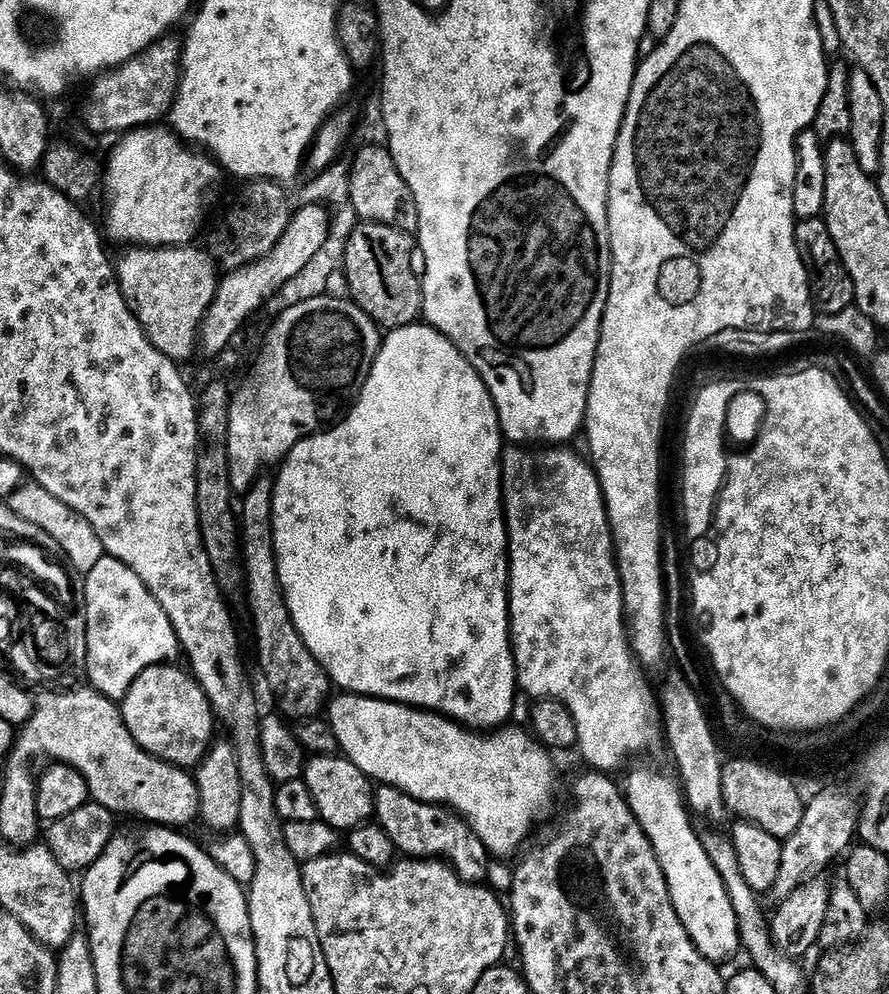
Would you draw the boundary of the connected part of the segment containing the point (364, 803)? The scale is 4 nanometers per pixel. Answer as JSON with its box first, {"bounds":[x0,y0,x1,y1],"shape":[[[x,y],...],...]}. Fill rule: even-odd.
{"bounds":[302,755,376,830],"shape":[[[313,755],[304,765],[302,779],[310,794],[314,794],[314,800],[320,810],[319,819],[331,828],[351,830],[373,819],[376,810],[373,781],[343,755]]]}

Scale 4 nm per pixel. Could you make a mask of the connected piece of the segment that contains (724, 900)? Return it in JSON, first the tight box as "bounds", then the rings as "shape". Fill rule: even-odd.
{"bounds":[626,772,742,962],"shape":[[[636,772],[629,778],[628,788],[626,784],[626,795],[632,813],[654,846],[658,862],[666,874],[674,910],[686,926],[696,948],[713,962],[728,960],[736,951],[739,953],[742,948],[740,923],[728,887],[711,861],[705,841],[700,841],[692,825],[693,813],[686,803],[681,785],[660,772]]]}

